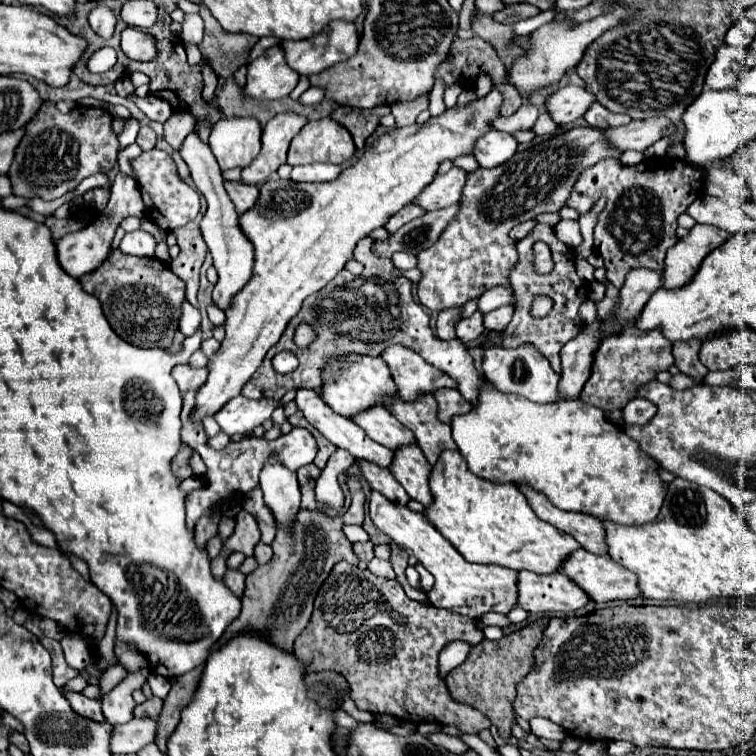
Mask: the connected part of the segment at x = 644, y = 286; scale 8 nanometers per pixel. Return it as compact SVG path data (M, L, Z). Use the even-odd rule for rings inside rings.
M632 269L626 275L626 283L620 289L620 301L616 309L618 323L636 319L654 291L662 287L662 271L656 269Z

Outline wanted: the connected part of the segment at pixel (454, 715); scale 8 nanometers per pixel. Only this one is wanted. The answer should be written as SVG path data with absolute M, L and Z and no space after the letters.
M340 561L334 565L316 595L312 619L296 639L294 655L308 665L306 675L322 673L322 669L334 669L342 673L352 687L352 699L356 707L362 711L388 713L410 723L434 721L442 725L454 725L462 733L478 733L482 729L490 729L490 721L478 709L454 701L446 681L438 671L438 655L442 647L454 639L464 639L476 645L484 639L484 633L476 629L474 621L464 615L410 599L396 579L388 581L372 573L368 579L368 571L358 571L356 565Z

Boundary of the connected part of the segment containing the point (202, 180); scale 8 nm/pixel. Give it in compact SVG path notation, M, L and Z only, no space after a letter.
M192 131L186 139L184 145L180 149L182 159L186 161L186 165L190 167L190 175L194 185L198 187L198 191L206 197L208 203L208 211L200 223L204 241L208 245L208 251L212 253L214 259L214 267L218 271L218 283L212 291L212 299L214 303L224 311L230 303L230 297L236 295L250 279L252 275L252 267L254 267L254 245L248 241L248 237L244 235L240 223L238 223L238 213L234 209L234 205L228 199L228 193L224 189L224 177L222 171L218 167L218 161L210 149L208 143L204 143L196 131Z

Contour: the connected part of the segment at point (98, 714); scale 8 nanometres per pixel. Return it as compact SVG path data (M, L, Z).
M64 689L62 693L64 693L64 697L70 701L72 709L74 709L78 715L88 717L88 719L94 719L94 721L104 721L104 715L102 715L102 709L100 709L100 701L98 701L98 699L88 699L88 697L84 697L82 693L70 691L70 689Z

